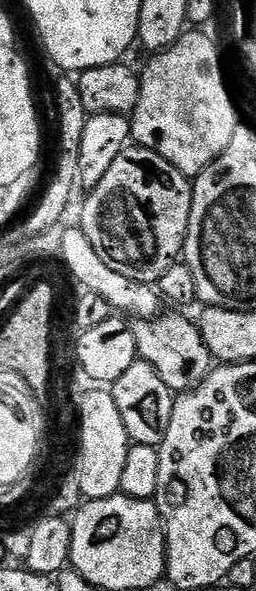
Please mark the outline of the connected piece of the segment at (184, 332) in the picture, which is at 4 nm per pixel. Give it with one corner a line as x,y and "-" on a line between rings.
166,313
155,321
138,319
132,325
134,341
137,342
138,357
157,370
173,394
191,392
213,371
211,352
200,336
198,325
192,321
190,323
182,313
172,313

